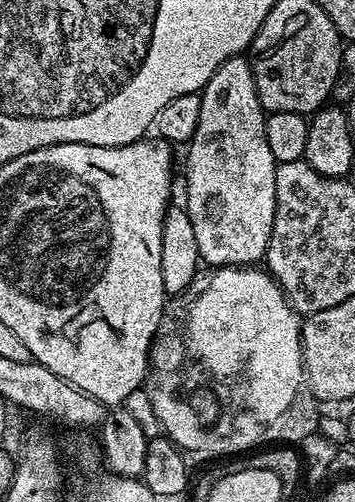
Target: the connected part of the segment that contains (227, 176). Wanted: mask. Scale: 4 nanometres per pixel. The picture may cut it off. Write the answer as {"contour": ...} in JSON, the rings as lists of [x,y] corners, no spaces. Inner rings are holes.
{"contour":[[[245,57],[230,58],[208,80],[201,90],[200,120],[188,144],[186,154],[186,199],[184,205],[196,228],[198,257],[207,267],[236,266],[239,268],[258,264],[265,259],[268,240],[274,227],[276,212],[276,168],[278,163],[268,149],[266,131],[267,111],[262,109],[256,80]]]}

